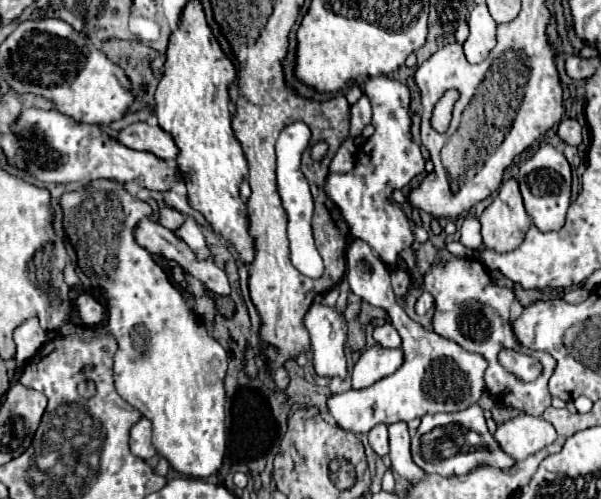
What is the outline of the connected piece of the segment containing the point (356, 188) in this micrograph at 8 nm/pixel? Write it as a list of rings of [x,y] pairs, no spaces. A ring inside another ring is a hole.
[[[369,77],[367,83],[365,83],[365,95],[369,97],[371,105],[373,105],[373,127],[375,127],[375,133],[359,147],[359,155],[357,155],[357,163],[355,167],[349,171],[349,173],[333,173],[327,177],[327,183],[325,183],[325,191],[327,195],[333,199],[333,203],[341,209],[345,221],[349,223],[349,229],[353,229],[353,237],[357,239],[363,239],[367,241],[377,253],[379,257],[389,263],[389,265],[395,265],[399,253],[407,247],[413,245],[415,237],[413,237],[413,231],[411,231],[411,221],[405,217],[405,213],[399,209],[397,203],[389,203],[387,197],[391,197],[391,191],[393,189],[401,189],[403,185],[407,185],[415,175],[419,175],[423,169],[425,169],[425,159],[421,155],[421,149],[419,145],[413,141],[413,135],[411,135],[411,117],[409,117],[409,89],[399,83],[399,81],[393,81],[389,77]]]

